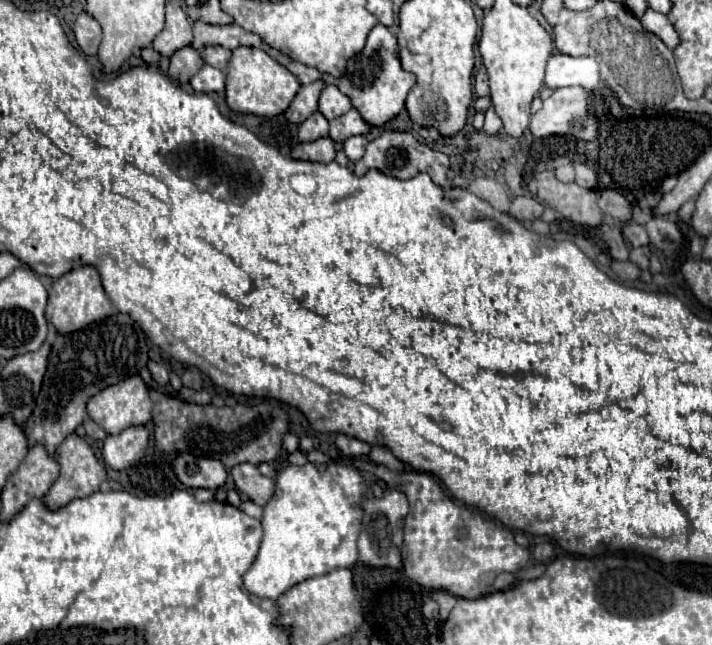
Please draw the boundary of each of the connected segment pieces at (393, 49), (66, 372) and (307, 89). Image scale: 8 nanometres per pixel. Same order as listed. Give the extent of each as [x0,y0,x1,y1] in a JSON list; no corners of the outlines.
[[332,24,416,126],[26,314,148,454],[284,80,324,124]]

